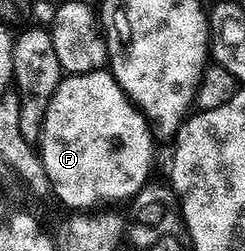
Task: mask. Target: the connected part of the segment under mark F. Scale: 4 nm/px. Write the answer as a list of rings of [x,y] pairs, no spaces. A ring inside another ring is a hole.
[[[110,71],[76,72],[60,80],[45,110],[41,133],[41,157],[50,191],[68,210],[91,210],[109,200],[134,198],[152,179],[151,163],[155,160],[153,129],[142,112],[121,90]]]

